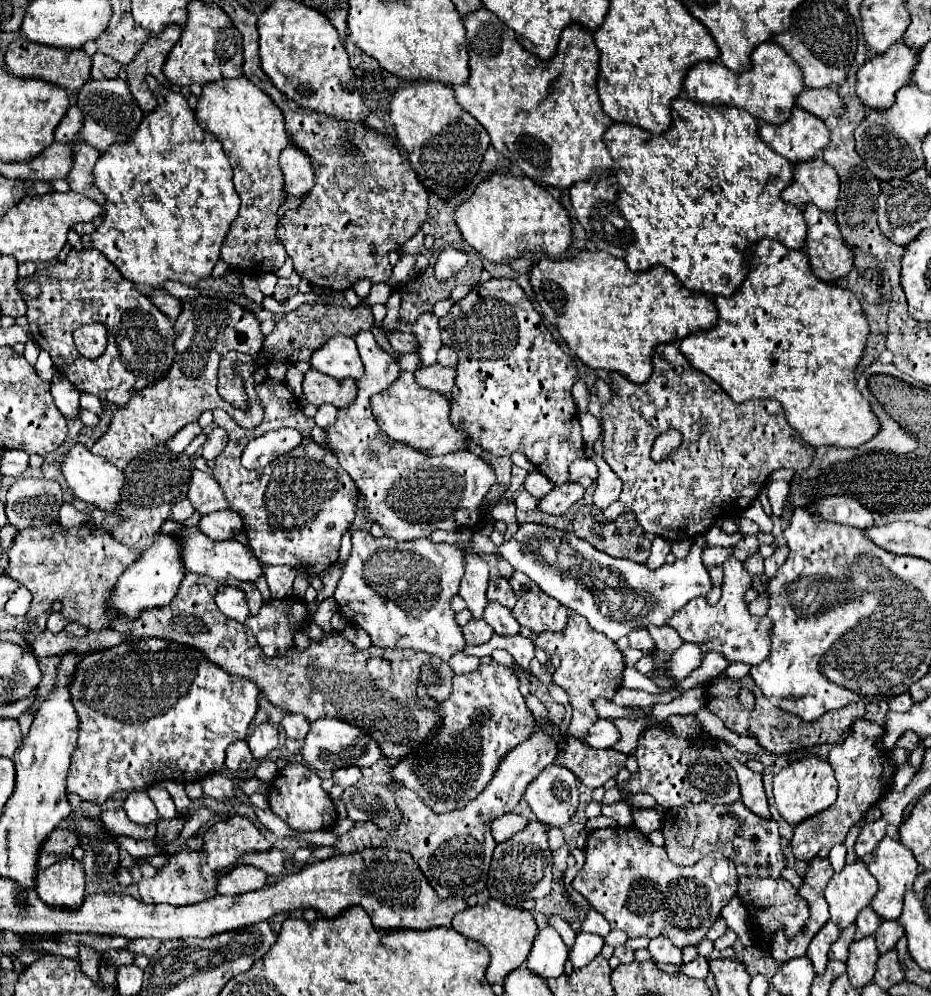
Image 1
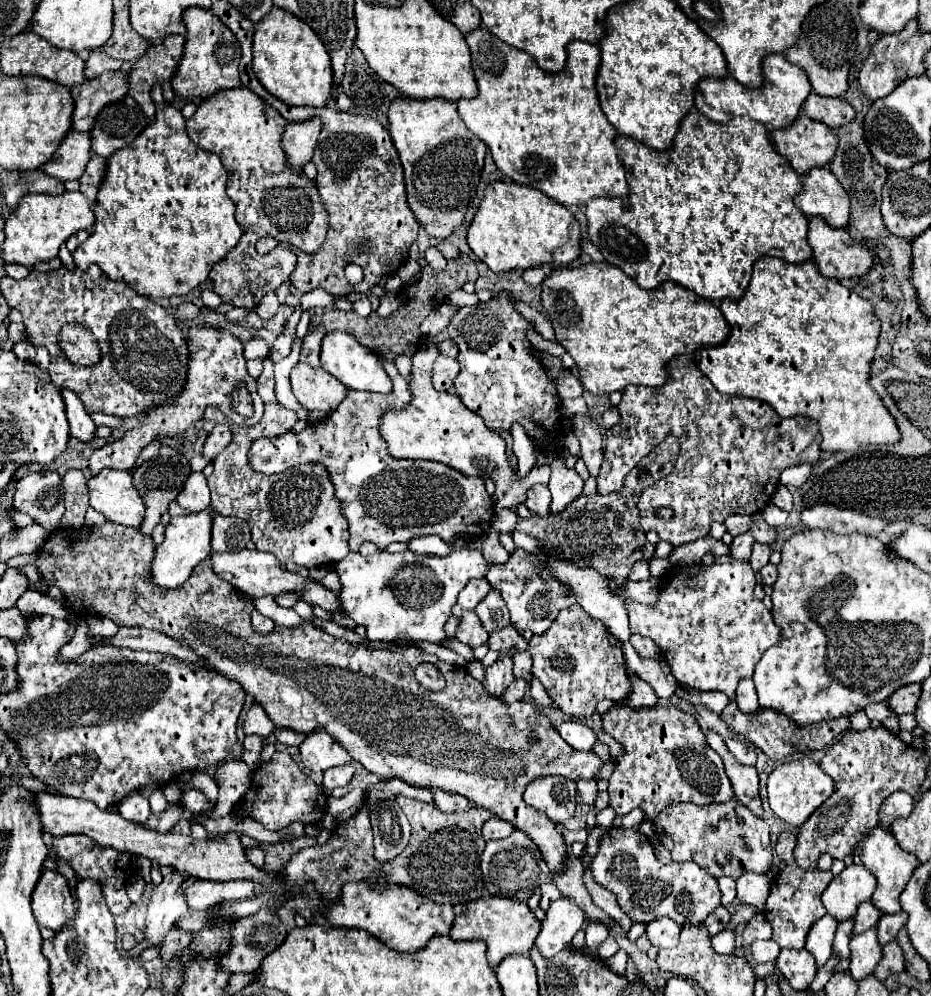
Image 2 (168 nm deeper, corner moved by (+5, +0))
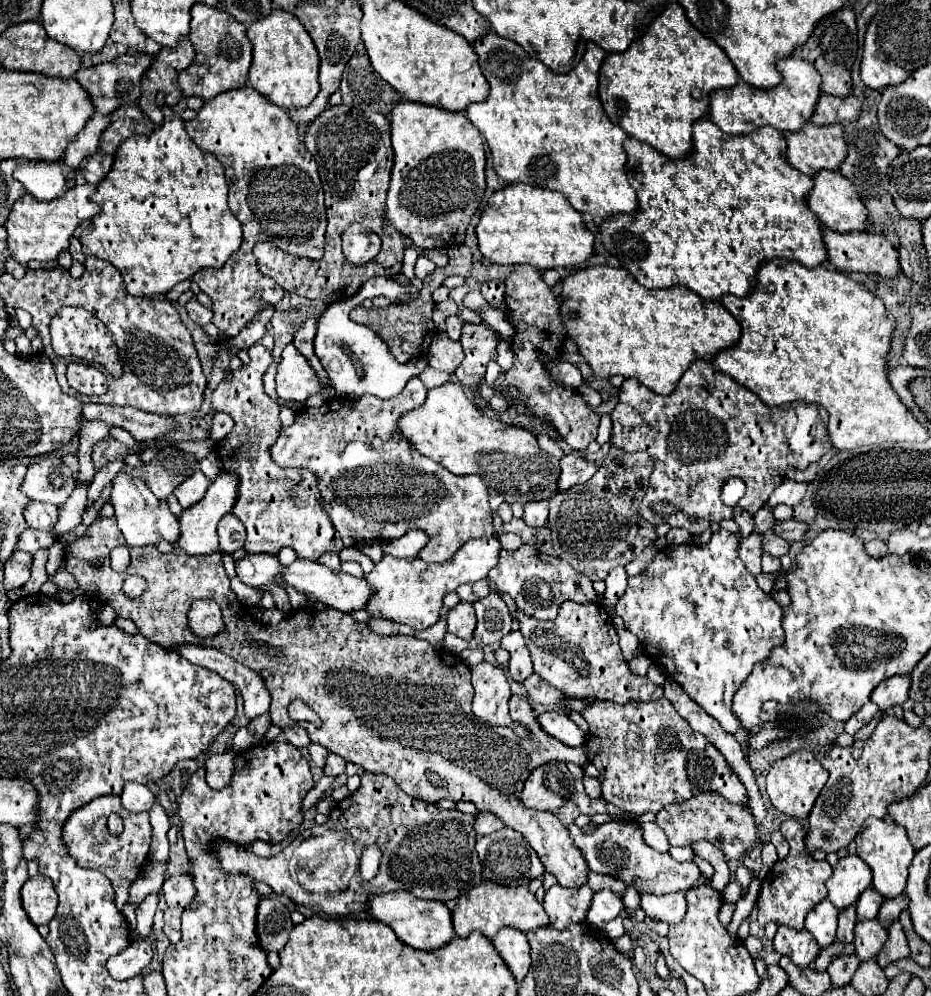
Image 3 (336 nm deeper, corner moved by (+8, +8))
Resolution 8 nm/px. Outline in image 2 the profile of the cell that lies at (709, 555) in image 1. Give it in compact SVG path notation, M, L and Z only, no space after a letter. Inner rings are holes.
M749 532L735 536L735 538L733 538L733 542L731 542L731 546L729 546L729 548L731 548L729 556L731 556L731 558L735 558L735 560L749 560L753 542L755 542L755 540L753 540L753 536L751 536Z

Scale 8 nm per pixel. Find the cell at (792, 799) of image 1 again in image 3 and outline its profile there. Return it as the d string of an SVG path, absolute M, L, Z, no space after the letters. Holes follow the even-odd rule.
M798 750L782 760L776 760L770 766L770 772L766 776L766 792L774 808L784 812L792 818L808 818L822 786L828 780L828 772L822 768L822 764L816 760L816 756L810 750Z

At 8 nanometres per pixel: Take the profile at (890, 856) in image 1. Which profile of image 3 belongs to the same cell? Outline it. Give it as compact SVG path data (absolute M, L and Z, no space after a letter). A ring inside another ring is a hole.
M868 818L862 826L862 830L856 836L856 846L858 846L858 856L870 866L872 870L872 886L884 896L884 898L894 898L900 896L906 888L906 876L908 876L908 866L914 858L914 848L912 842L906 836L906 828L878 820L878 818Z

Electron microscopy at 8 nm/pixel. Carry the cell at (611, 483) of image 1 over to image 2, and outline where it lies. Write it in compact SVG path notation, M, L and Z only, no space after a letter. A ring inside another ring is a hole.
M573 416L573 432L581 442L581 458L587 464L587 470L593 478L599 476L599 468L601 468L601 444L603 444L603 436L599 432L599 424L595 424L589 416Z

